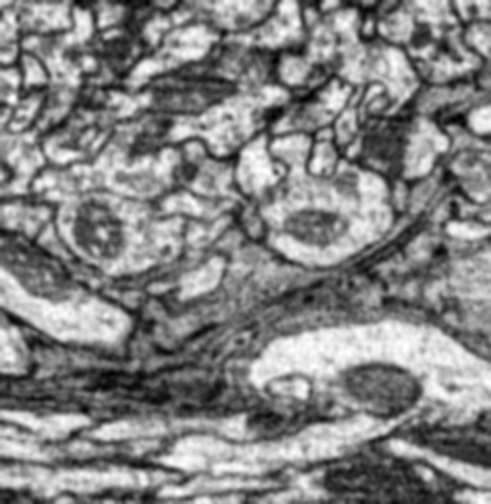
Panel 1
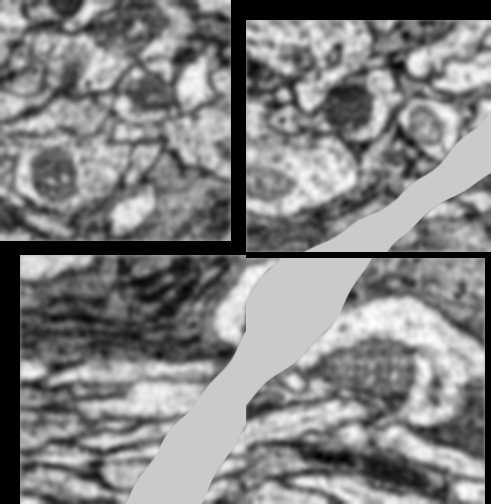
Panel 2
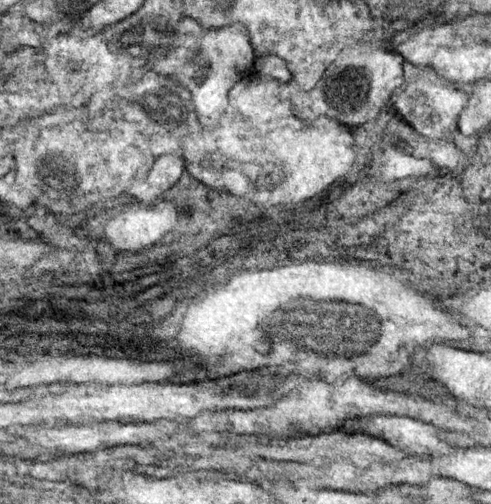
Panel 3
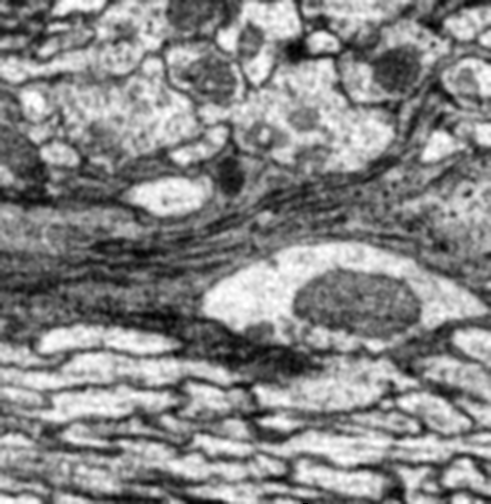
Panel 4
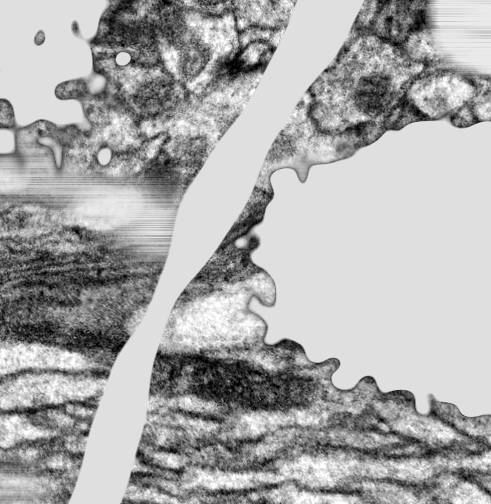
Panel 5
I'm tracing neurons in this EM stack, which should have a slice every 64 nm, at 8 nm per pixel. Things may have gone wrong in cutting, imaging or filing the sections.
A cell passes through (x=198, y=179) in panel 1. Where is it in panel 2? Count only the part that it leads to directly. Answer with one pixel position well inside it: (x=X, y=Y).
(x=140, y=98)

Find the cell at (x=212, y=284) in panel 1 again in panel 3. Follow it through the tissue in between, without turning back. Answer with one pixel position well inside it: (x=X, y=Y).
(x=136, y=229)

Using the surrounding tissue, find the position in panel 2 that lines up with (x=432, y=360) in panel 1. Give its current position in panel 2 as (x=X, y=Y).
(x=417, y=331)

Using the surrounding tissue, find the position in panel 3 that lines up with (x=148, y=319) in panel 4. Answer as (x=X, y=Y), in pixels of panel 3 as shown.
(x=109, y=350)

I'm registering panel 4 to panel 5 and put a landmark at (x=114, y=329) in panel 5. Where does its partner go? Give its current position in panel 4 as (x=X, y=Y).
(x=164, y=310)

